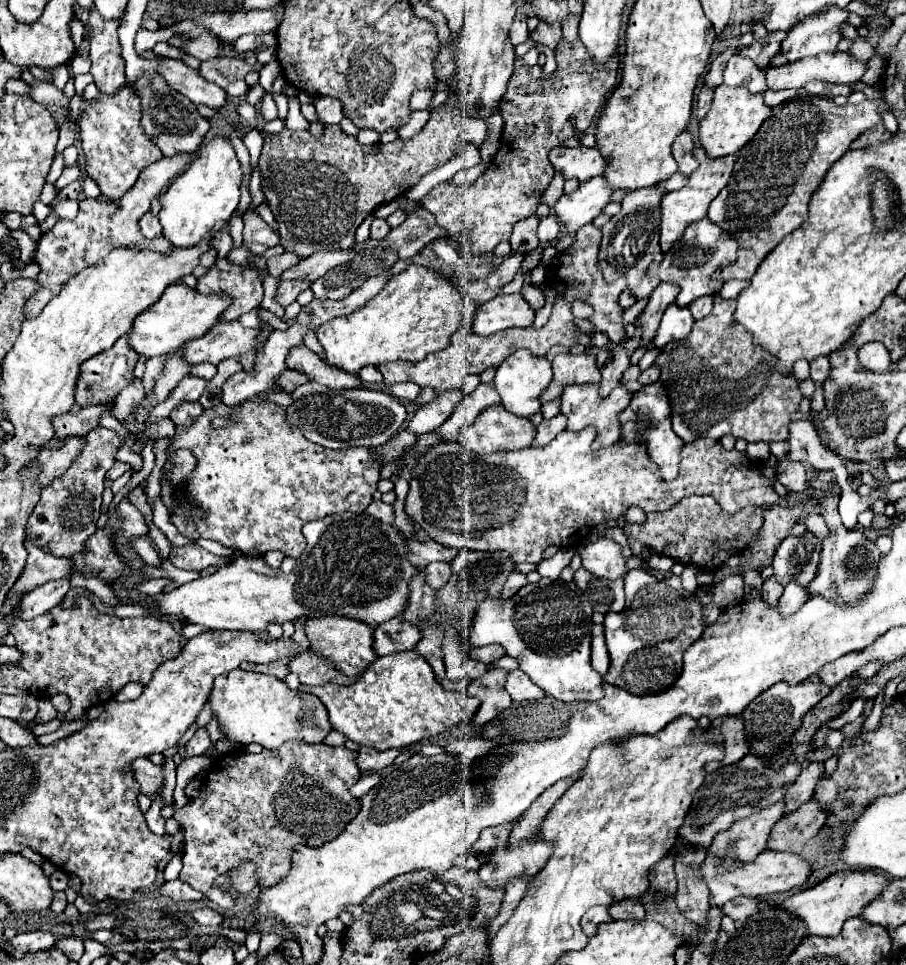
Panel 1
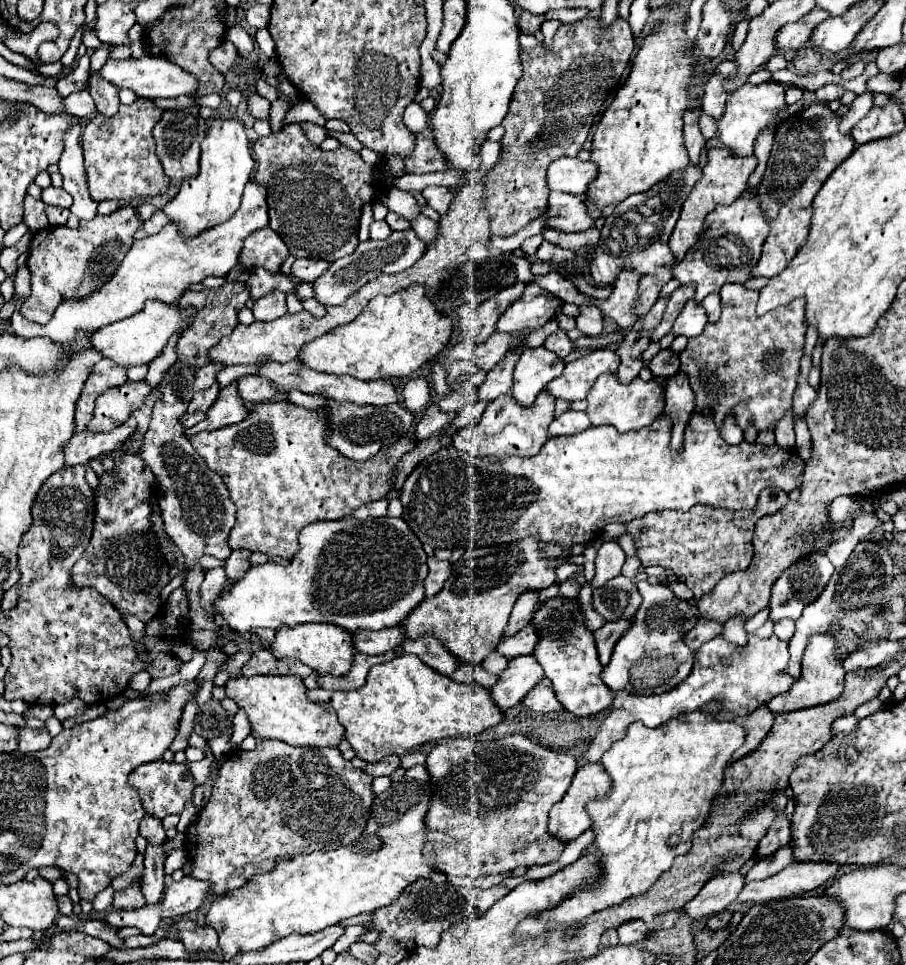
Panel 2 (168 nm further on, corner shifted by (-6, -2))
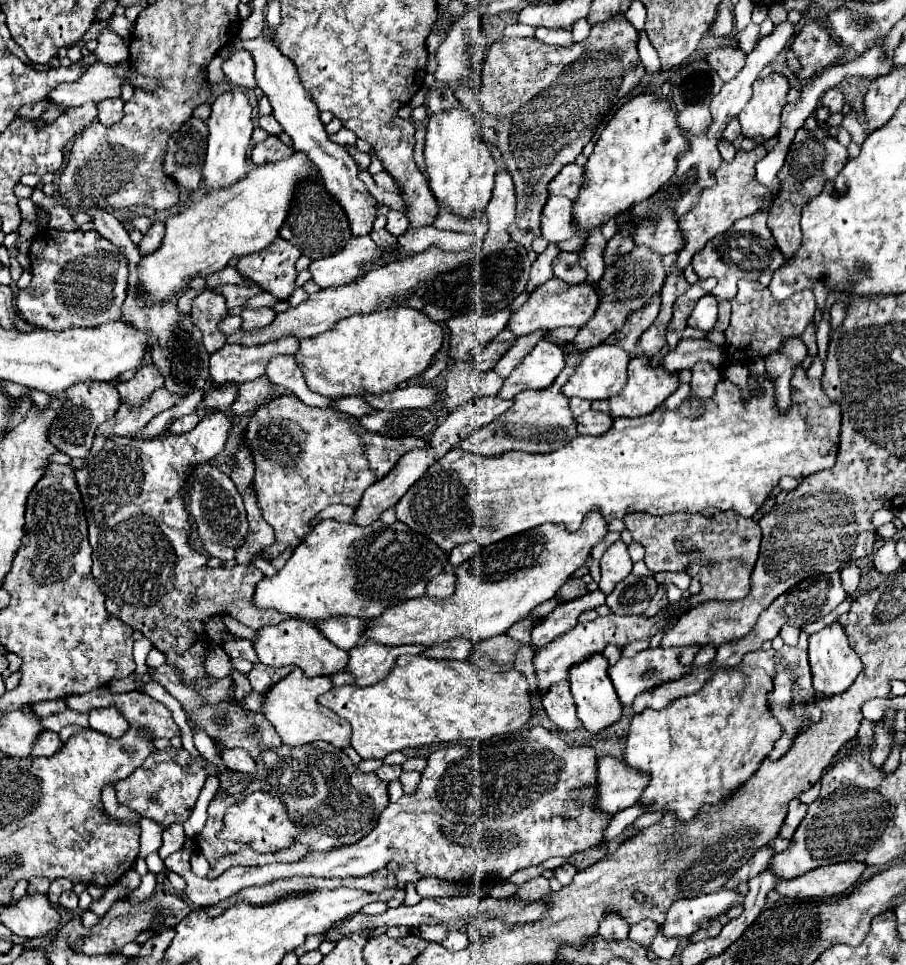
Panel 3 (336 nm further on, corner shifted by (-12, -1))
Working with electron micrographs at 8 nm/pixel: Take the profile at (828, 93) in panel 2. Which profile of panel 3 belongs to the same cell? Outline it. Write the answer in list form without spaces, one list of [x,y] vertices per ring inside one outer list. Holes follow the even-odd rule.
[[[829,89],[825,95],[823,95],[823,105],[827,105],[833,113],[835,111],[841,111],[843,109],[843,93],[839,89]]]

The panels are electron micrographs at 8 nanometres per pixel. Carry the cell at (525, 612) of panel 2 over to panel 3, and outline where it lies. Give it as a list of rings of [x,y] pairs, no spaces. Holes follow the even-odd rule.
[[[521,645],[517,649],[517,657],[515,657],[515,669],[519,673],[523,673],[529,681],[529,695],[535,695],[535,691],[537,691],[537,679],[535,679],[535,669],[533,669],[533,653],[535,653],[535,649],[531,645]]]

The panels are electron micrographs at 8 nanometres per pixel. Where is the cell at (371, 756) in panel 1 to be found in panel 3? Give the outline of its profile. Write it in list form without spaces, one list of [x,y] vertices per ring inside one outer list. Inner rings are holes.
[[[381,765],[377,771],[375,771],[383,781],[395,781],[395,779],[399,779],[399,775],[401,775],[401,765]]]

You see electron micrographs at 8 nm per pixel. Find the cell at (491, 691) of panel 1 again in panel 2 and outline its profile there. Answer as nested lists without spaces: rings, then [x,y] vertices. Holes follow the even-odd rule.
[[[533,654],[517,656],[509,662],[507,670],[501,674],[501,680],[491,688],[493,700],[501,710],[507,710],[519,704],[525,694],[541,682],[541,678],[545,678],[545,672]]]

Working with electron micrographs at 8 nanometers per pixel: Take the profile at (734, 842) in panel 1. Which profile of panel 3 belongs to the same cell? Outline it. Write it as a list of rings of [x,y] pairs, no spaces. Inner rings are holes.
[[[719,889],[715,893],[707,893],[695,899],[679,899],[671,905],[667,919],[663,923],[663,933],[667,937],[691,937],[697,929],[707,925],[709,921],[721,917],[733,905],[737,905],[739,891],[737,889]]]

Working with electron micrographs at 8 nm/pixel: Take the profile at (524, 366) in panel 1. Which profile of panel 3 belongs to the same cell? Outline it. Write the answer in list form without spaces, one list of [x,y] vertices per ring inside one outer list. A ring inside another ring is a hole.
[[[539,341],[521,361],[521,365],[517,365],[515,371],[507,377],[499,391],[499,397],[513,399],[519,391],[525,389],[547,389],[563,371],[563,365],[565,353],[549,341]]]

